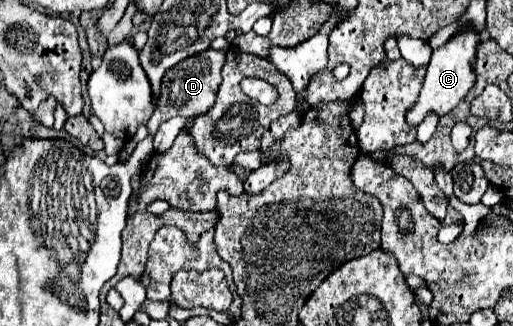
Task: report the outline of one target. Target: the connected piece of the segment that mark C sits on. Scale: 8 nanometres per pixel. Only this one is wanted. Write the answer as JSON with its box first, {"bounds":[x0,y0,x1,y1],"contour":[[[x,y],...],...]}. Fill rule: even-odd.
{"bounds":[406,26,480,126],"contour":[[[468,26],[468,28],[462,28],[458,34],[454,34],[444,46],[440,46],[438,50],[432,52],[432,60],[426,68],[428,72],[426,72],[426,80],[424,80],[420,98],[414,104],[414,108],[410,110],[410,114],[406,114],[406,120],[412,126],[418,126],[428,112],[436,112],[440,116],[450,112],[468,94],[468,90],[476,82],[474,62],[476,62],[478,44],[480,44],[480,34]]]}

